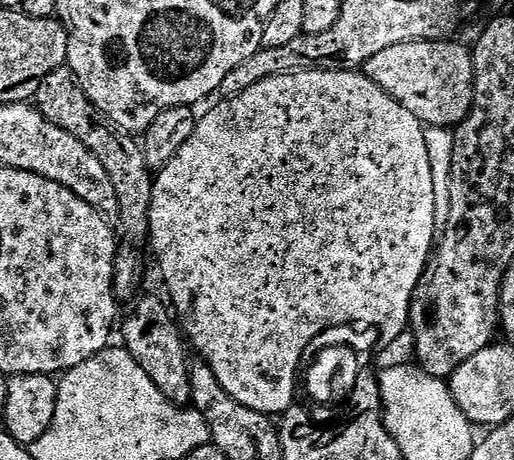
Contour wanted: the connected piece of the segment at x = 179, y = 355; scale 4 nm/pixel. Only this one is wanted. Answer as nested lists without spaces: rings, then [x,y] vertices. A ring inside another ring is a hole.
[[[156,297],[142,298],[133,307],[132,314],[124,321],[122,345],[123,348],[130,351],[130,355],[134,355],[134,359],[140,364],[142,371],[146,371],[146,375],[150,375],[150,379],[154,379],[158,391],[166,394],[170,401],[184,403],[189,400],[192,391],[189,350],[186,348],[181,326],[178,324],[173,310],[165,302],[164,305]]]

